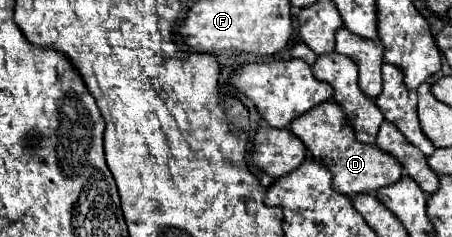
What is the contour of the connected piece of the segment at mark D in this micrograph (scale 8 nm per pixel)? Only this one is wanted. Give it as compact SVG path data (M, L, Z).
M334 100L322 102L306 114L294 118L290 122L290 130L304 142L316 160L322 160L330 168L334 176L332 186L340 194L374 194L376 190L390 186L402 178L402 166L392 154L384 154L384 150L380 150L376 144L362 144L356 140L354 128L350 122L346 122L342 106L338 106Z

